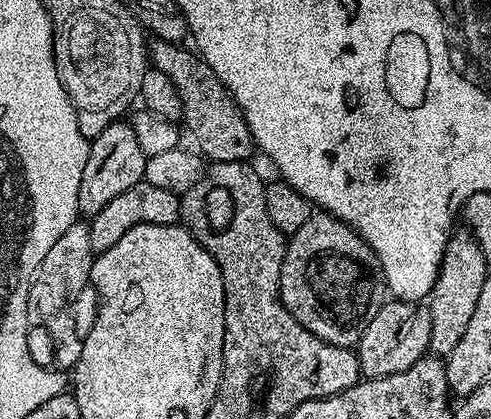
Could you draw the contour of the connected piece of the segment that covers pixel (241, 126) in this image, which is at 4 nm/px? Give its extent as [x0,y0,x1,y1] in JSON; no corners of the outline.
[149,39,253,163]

